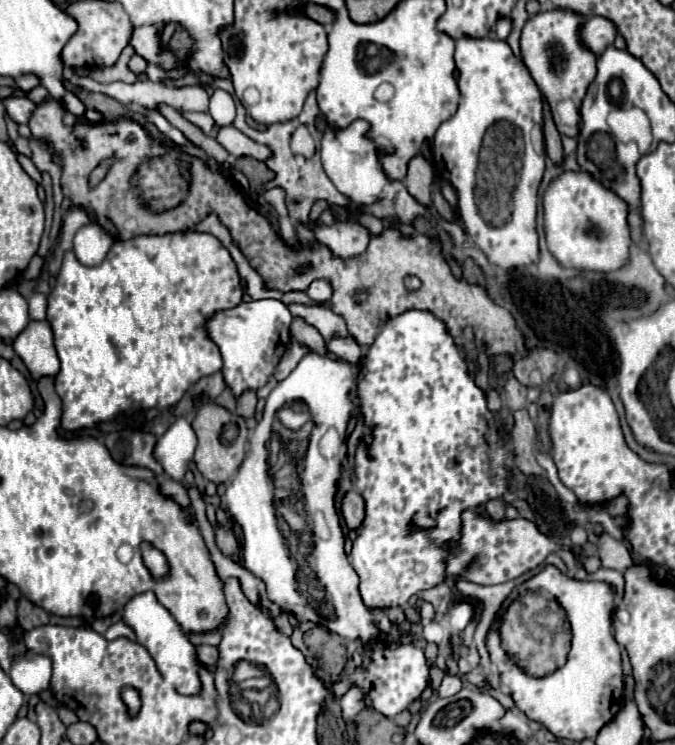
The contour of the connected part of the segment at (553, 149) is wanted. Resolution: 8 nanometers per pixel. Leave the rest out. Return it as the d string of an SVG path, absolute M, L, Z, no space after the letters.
M545 103L545 149L547 149L547 157L553 165L563 165L563 145L561 145L561 135L553 125L549 107Z

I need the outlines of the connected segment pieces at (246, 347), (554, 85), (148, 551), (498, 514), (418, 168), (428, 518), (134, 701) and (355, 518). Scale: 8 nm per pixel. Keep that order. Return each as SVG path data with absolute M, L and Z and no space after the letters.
M261 299L241 303L235 309L227 309L217 313L213 321L209 321L209 337L213 337L215 345L223 355L223 377L235 397L243 391L257 391L263 387L273 375L281 355L285 353L285 329L287 329L287 349L291 345L289 337L291 313L289 309L275 299Z
M547 9L531 17L521 31L521 61L529 69L543 97L549 101L553 113L557 103L563 99L571 99L579 107L589 83L595 77L597 55L591 53L579 39L583 23L583 15L571 9Z
M147 543L141 545L141 553L143 553L145 565L149 567L149 571L151 571L157 579L161 579L161 577L167 575L167 561L165 561L163 553L159 553L157 549L153 549L153 547L147 545Z
M489 499L485 503L485 509L487 513L493 517L493 519L503 519L505 517L505 503L499 501L499 499Z
M417 155L411 163L409 163L409 173L405 179L405 187L407 191L423 205L429 207L431 205L431 185L433 185L433 169L431 165Z
M415 513L411 519L411 525L417 529L433 529L437 523L433 513Z
M125 689L123 691L123 701L125 701L125 705L129 705L129 713L137 713L137 709L141 707L139 695L137 695L135 689Z
M351 489L343 499L343 517L349 529L359 529L365 519L365 501L359 489Z

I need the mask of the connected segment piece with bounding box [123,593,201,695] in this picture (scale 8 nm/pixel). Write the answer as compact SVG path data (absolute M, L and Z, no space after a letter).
M141 593L141 595L133 597L123 611L123 621L135 631L137 641L151 653L151 657L157 663L159 673L163 675L163 679L167 679L175 687L177 693L189 695L189 693L197 693L201 689L201 683L199 683L199 677L197 677L199 663L197 663L195 647L189 643L187 635L179 627L179 623L155 599L153 593Z

